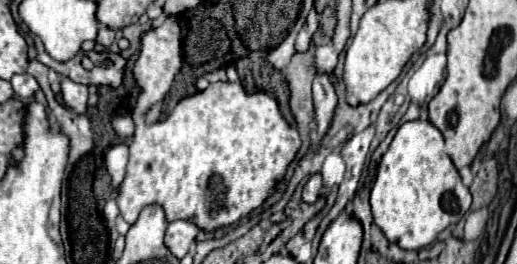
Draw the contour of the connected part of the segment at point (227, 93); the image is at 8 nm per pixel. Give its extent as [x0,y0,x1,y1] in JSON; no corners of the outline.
[104,82,300,232]

